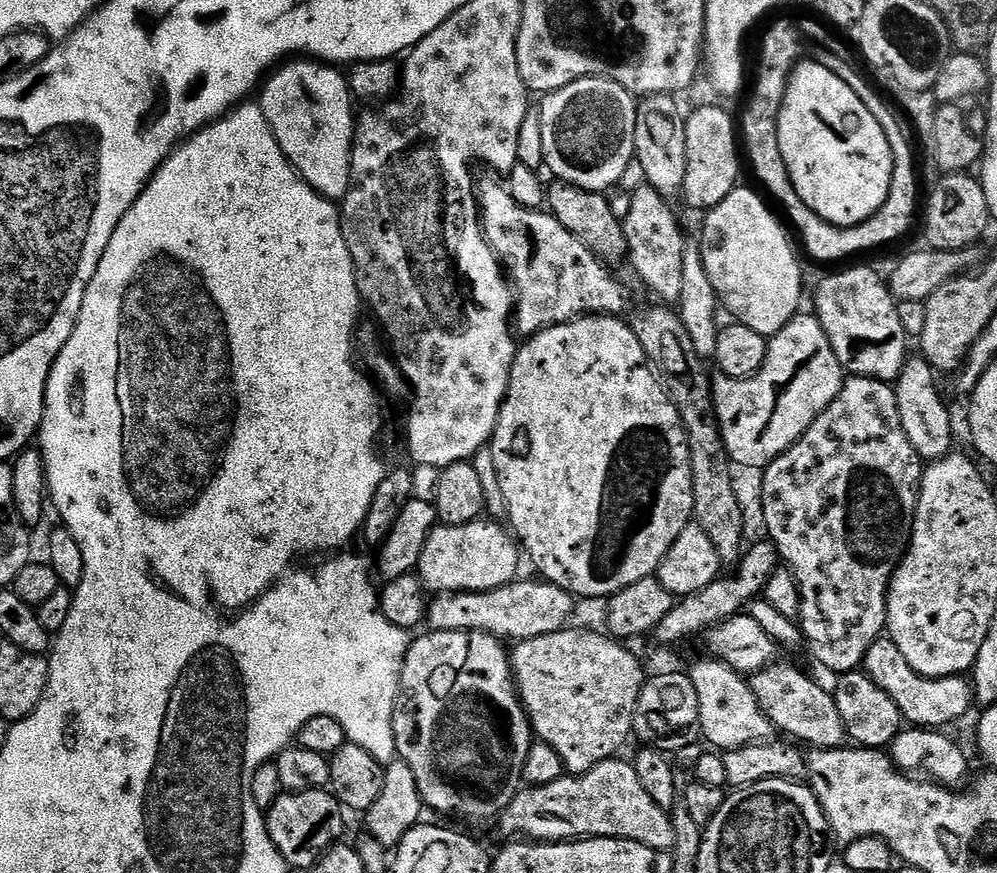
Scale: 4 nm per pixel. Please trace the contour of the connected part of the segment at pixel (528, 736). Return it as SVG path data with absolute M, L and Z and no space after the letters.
M485 632L425 633L409 643L400 671L400 693L394 710L396 755L414 770L425 809L433 808L444 816L495 821L520 791L526 754L534 743L532 724L512 675L509 649L501 637Z

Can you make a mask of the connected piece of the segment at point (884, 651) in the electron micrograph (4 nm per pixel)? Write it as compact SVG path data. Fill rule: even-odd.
M887 638L876 640L874 646L866 650L862 668L873 682L882 686L886 694L890 694L890 698L894 698L894 706L898 706L905 721L917 729L947 729L947 724L962 719L967 714L968 707L973 707L974 688L969 681L967 684L964 676L930 678L918 674L910 662L902 658L902 650L898 650L898 646L894 646L894 642Z

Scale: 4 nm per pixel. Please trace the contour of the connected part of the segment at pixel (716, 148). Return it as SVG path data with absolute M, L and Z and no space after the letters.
M714 105L696 108L686 116L686 178L682 200L692 208L718 206L738 187L742 156L738 151L738 128L726 113Z

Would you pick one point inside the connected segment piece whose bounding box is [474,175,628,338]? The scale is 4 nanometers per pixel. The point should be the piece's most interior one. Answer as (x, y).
(554, 278)

